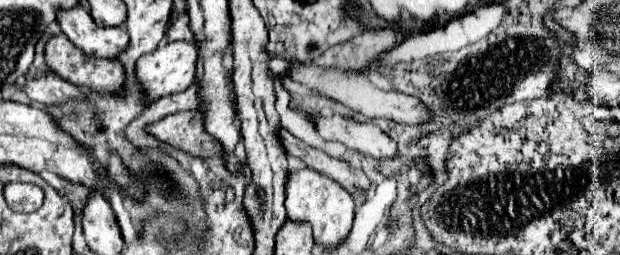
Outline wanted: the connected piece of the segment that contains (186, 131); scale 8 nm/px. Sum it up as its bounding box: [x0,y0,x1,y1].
[148,109,220,157]

